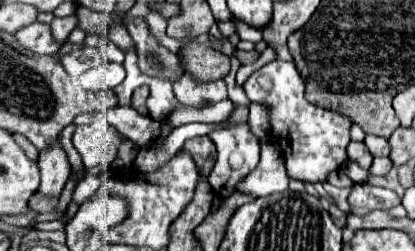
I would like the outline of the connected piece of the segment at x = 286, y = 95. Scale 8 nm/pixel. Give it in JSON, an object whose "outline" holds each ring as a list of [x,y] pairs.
{"outline":[[[274,60],[266,66],[262,66],[258,72],[254,72],[246,82],[244,82],[244,92],[248,96],[250,102],[258,102],[268,106],[268,124],[270,124],[270,136],[276,138],[276,142],[282,148],[282,156],[284,156],[284,164],[288,170],[288,176],[294,180],[302,180],[302,182],[326,182],[328,174],[338,170],[346,160],[346,148],[350,144],[350,118],[344,118],[344,114],[336,114],[334,110],[320,110],[314,104],[306,102],[304,98],[304,82],[298,74],[298,70],[294,68],[292,62],[282,62],[282,60]]]}

